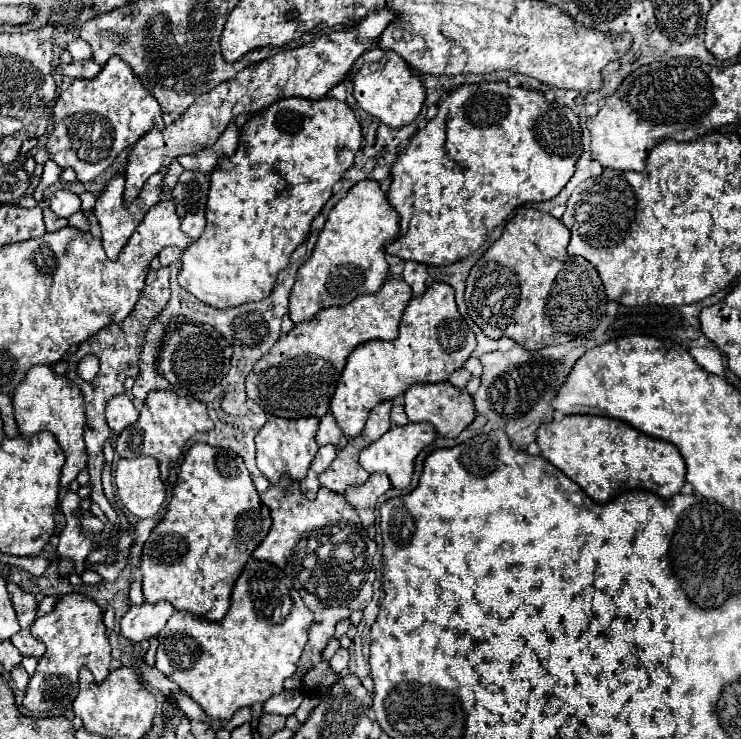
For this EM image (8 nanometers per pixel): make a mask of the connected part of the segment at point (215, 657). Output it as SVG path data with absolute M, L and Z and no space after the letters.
M250 558L244 572L232 588L232 604L224 620L210 622L190 612L174 612L162 632L158 634L156 668L176 682L194 702L202 706L210 718L230 718L238 708L266 702L270 696L282 692L284 680L296 672L302 648L308 640L308 628L314 622L314 612L304 606L300 594L292 588L282 568Z

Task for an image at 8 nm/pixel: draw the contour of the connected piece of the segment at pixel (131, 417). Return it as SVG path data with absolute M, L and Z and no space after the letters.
M120 394L120 396L114 396L108 400L106 420L108 420L108 426L112 428L112 432L122 432L126 426L130 426L138 420L138 410L134 408L134 404L130 402L130 398L126 394Z

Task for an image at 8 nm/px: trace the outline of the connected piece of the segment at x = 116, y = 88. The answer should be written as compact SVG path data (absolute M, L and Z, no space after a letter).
M112 56L100 70L100 74L92 80L64 78L60 86L60 98L52 108L52 118L54 118L54 132L48 136L46 142L48 158L54 160L62 170L72 168L78 174L78 182L92 182L94 178L98 178L108 166L112 166L112 162L124 148L132 146L150 128L158 126L162 130L160 104L150 92L146 92L146 88L132 72L132 68L118 56Z

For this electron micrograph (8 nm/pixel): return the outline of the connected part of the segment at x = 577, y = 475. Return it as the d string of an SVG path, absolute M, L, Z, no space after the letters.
M562 416L542 424L536 434L542 456L596 502L612 500L630 488L650 488L650 492L658 492L658 496L674 496L686 482L684 460L674 444L646 436L622 420Z

